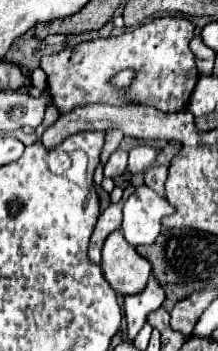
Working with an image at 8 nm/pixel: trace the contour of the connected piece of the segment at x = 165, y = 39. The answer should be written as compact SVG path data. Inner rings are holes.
M159 16L137 26L133 32L93 38L57 54L43 56L41 68L47 74L47 90L61 114L85 104L127 106L129 102L153 106L161 112L185 110L199 80L195 58L189 48L193 36L195 24L191 20L181 16ZM127 68L135 70L135 82L131 82L129 90L115 90L111 78Z

